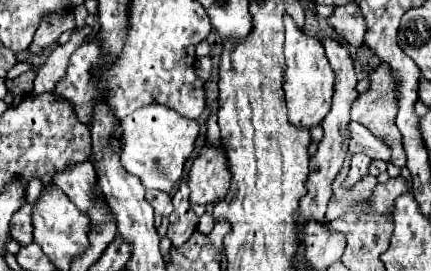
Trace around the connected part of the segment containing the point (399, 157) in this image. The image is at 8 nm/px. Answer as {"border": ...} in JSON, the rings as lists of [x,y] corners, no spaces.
{"border":[[[379,65],[371,75],[371,87],[365,95],[359,95],[353,109],[351,109],[351,119],[361,123],[363,127],[371,129],[371,133],[375,133],[375,137],[379,137],[381,141],[385,141],[391,149],[391,163],[397,167],[405,165],[405,151],[403,151],[403,143],[401,143],[401,133],[395,125],[395,113],[397,113],[397,105],[395,105],[395,73],[391,73],[387,69],[387,65]]]}

